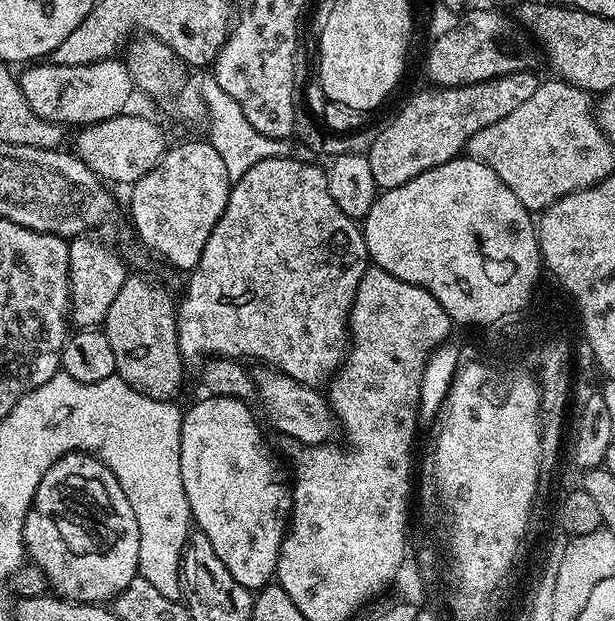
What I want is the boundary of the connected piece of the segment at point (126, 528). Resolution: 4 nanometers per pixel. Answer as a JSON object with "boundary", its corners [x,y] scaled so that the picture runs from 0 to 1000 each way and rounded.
{"boundary":[[[119,729],[104,733],[99,739],[83,752],[75,762],[75,768],[68,768],[68,775],[62,781],[62,787],[52,802],[49,820],[42,826],[39,839],[39,886],[47,902],[65,911],[68,924],[78,931],[78,939],[86,945],[83,950],[89,953],[102,966],[117,966],[119,971],[148,971],[148,973],[174,973],[177,968],[187,966],[205,948],[205,942],[211,942],[215,932],[223,931],[228,911],[224,910],[224,871],[228,860],[224,858],[224,839],[218,839],[218,820],[211,820],[211,807],[205,807],[205,794],[198,794],[198,781],[192,781],[192,768],[185,768],[185,762],[179,762],[179,755],[171,746],[154,739],[153,734],[141,729]]]}

